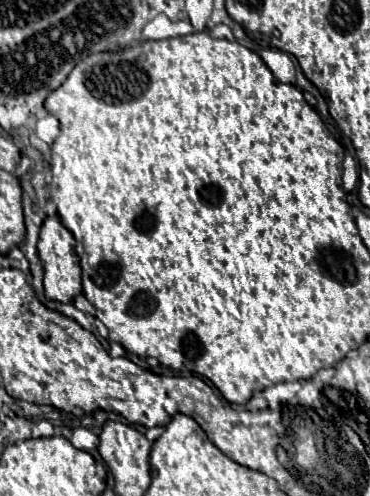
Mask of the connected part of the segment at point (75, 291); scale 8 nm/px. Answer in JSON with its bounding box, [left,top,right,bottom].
[37,216,81,304]

